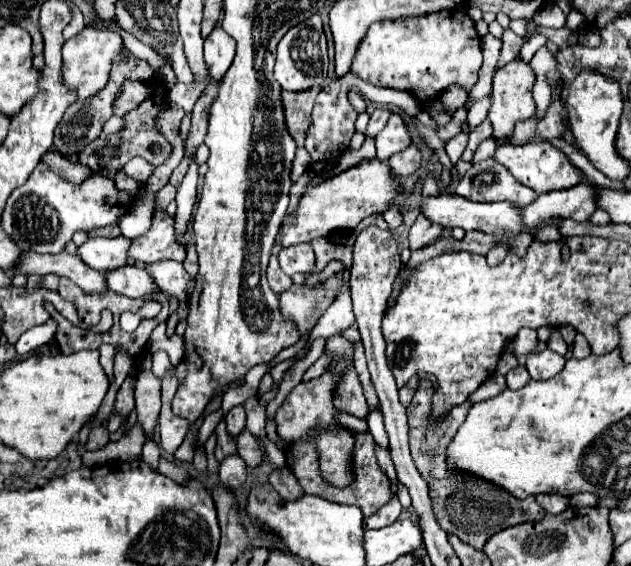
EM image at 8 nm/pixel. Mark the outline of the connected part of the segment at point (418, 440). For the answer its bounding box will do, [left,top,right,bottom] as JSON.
[407,380,545,550]

